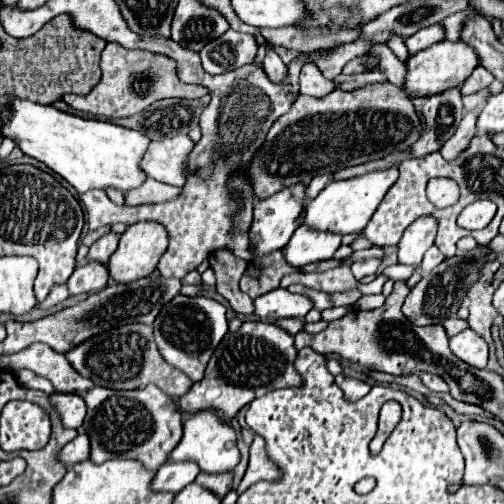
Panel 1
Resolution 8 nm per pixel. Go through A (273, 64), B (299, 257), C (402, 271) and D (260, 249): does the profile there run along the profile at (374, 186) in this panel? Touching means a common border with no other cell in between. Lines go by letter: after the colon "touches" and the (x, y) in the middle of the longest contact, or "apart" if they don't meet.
A: apart
B: touches (322, 229)
C: apart
D: touches (304, 213)

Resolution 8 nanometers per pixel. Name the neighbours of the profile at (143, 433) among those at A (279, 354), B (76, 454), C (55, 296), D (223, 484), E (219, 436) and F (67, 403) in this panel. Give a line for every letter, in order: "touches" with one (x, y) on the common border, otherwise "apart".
A: touches (178, 406)
B: touches (88, 444)
C: apart
D: apart
E: touches (179, 441)
F: touches (85, 405)

